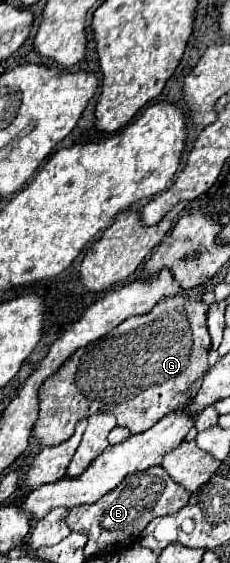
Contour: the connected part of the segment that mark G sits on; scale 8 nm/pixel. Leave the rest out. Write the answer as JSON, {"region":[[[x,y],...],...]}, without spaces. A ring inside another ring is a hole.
{"region":[[[181,295],[163,299],[153,307],[151,313],[129,317],[105,337],[87,347],[75,351],[55,375],[51,375],[39,389],[39,417],[33,427],[33,435],[43,447],[59,445],[73,435],[77,421],[93,413],[105,411],[115,413],[117,425],[127,427],[131,433],[141,433],[153,427],[167,413],[175,413],[191,403],[189,389],[207,371],[207,353],[211,349],[211,339],[207,333],[207,311],[209,303],[197,299],[185,299]]]}

